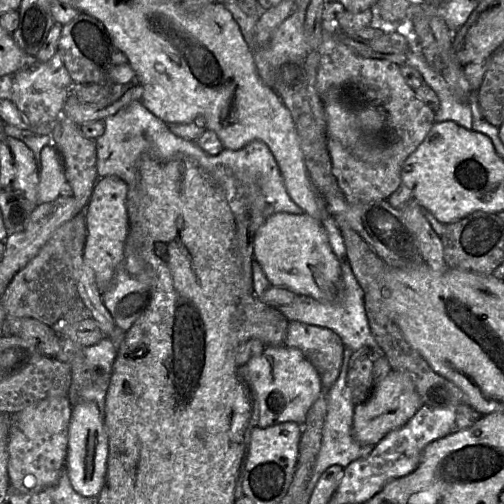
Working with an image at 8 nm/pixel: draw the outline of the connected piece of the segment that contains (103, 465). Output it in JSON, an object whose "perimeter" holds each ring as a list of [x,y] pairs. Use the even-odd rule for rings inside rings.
{"perimeter":[[[80,401],[71,409],[66,470],[74,489],[85,497],[98,497],[105,483],[109,445],[104,418],[91,401]]]}

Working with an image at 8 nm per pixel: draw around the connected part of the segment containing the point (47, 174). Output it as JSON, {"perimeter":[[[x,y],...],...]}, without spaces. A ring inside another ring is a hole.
{"perimeter":[[[47,144],[41,150],[41,169],[37,192],[38,204],[55,200],[60,196],[62,185],[67,182],[64,163],[57,149]]]}

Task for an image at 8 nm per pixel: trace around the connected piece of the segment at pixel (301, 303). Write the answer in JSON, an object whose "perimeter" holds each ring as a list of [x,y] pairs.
{"perimeter":[[[331,215],[331,217],[328,216],[322,224],[327,231],[329,243],[341,267],[342,279],[345,286],[343,300],[339,303],[322,303],[311,297],[296,296],[291,304],[280,306],[277,309],[288,321],[298,321],[332,330],[341,338],[344,346],[352,349],[354,352],[360,350],[364,346],[370,347],[373,350],[371,359],[374,362],[382,355],[382,351],[378,347],[371,332],[365,309],[363,291],[348,259],[346,247],[344,245],[344,236],[337,222],[335,222],[335,218]]]}

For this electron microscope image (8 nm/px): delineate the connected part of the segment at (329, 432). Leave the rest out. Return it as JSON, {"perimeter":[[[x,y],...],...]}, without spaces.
{"perimeter":[[[343,362],[340,375],[335,383],[327,390],[327,413],[322,428],[322,441],[319,453],[314,465],[312,479],[317,481],[322,473],[333,465],[346,468],[351,462],[367,456],[374,445],[358,442],[352,435],[352,425],[355,405],[344,397],[344,389],[347,381],[349,362]]]}

